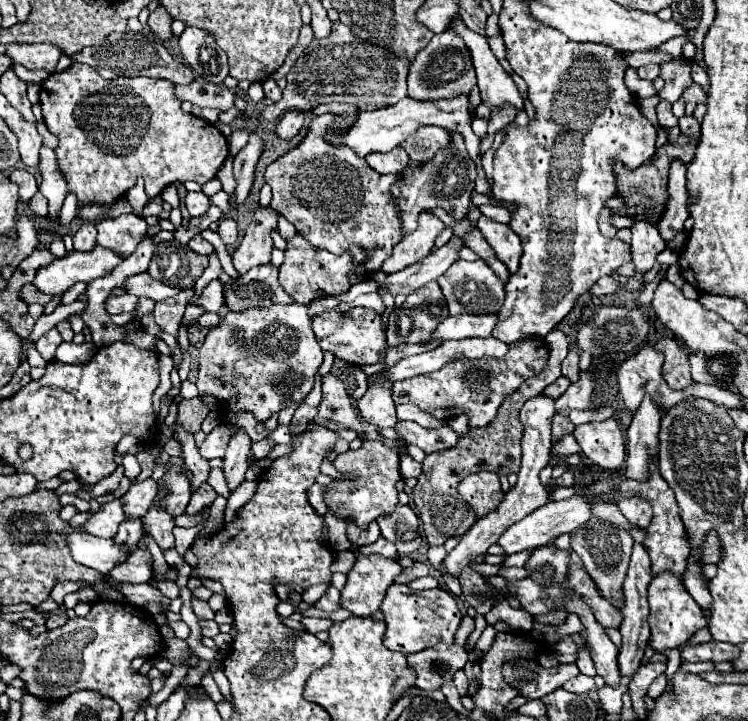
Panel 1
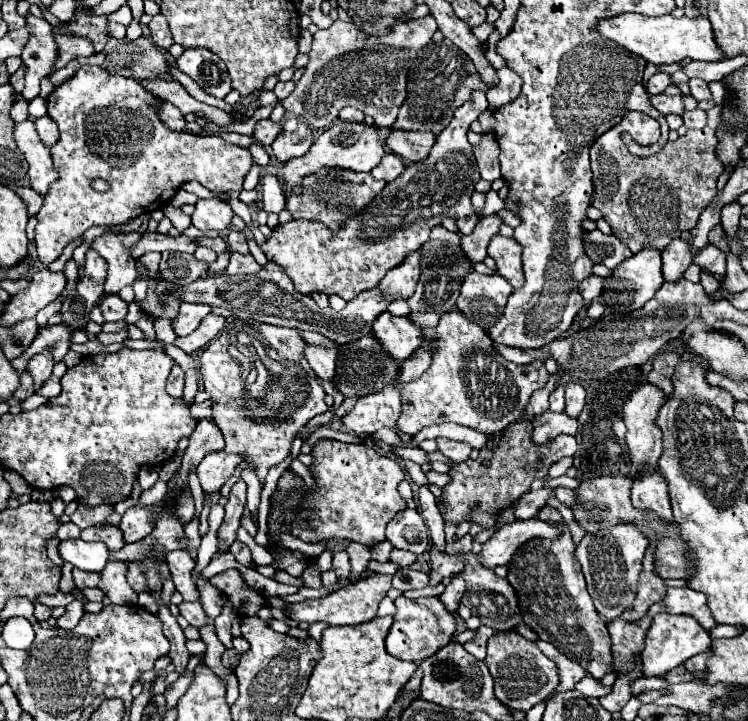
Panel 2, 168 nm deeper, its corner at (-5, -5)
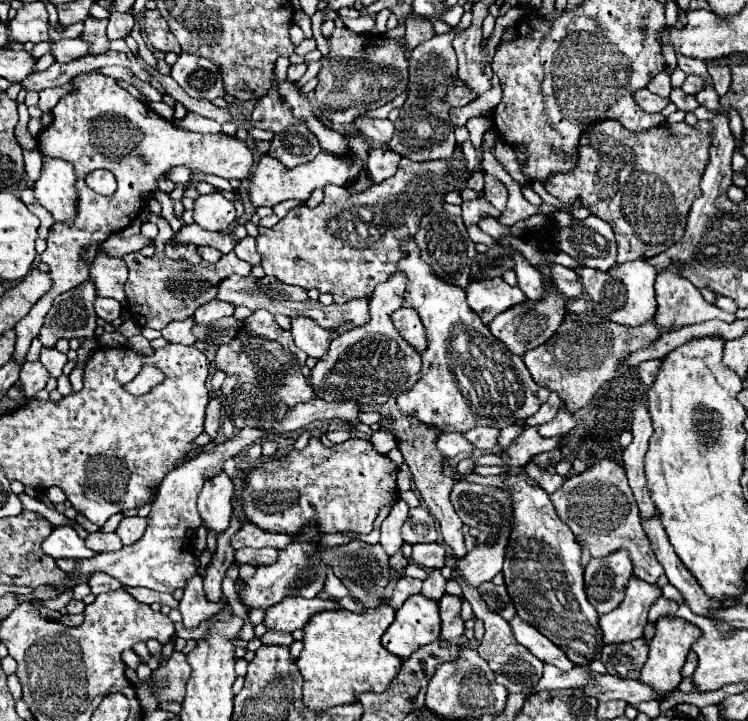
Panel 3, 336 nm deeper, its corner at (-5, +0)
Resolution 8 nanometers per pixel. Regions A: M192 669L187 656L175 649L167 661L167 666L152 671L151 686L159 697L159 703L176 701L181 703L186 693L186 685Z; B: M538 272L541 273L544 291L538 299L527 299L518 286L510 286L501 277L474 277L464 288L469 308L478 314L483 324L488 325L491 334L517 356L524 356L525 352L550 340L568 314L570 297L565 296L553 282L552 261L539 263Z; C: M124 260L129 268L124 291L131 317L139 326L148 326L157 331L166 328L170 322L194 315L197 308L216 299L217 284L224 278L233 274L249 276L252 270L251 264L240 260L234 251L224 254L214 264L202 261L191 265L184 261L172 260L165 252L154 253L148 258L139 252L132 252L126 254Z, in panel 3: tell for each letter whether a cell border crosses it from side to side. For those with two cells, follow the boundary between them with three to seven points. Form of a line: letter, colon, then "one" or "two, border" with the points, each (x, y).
A: one
B: two, border (526, 298), (523, 302), (516, 303), (498, 313), (487, 324)
C: one

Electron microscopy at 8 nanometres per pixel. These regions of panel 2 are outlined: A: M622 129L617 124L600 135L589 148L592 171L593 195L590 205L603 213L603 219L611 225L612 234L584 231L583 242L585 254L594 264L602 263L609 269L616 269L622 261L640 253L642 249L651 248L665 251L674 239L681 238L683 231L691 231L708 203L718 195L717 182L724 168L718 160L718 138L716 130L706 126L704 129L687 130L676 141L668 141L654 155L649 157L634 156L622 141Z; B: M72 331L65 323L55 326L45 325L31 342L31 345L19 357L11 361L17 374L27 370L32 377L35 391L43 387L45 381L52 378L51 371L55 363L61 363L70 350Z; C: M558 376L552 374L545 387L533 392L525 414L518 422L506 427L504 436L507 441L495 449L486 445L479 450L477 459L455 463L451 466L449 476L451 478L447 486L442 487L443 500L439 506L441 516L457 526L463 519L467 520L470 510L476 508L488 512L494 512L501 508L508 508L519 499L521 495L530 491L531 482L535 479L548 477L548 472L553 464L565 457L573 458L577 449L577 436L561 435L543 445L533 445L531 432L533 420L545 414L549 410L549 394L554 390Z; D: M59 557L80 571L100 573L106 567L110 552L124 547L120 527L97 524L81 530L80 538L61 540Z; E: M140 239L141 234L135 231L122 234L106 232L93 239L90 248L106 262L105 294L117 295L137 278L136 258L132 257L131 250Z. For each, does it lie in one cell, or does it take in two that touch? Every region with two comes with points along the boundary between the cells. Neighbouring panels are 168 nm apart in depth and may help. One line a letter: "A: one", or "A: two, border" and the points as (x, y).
A: two, border (612, 234), (622, 243), (633, 254)
B: two, border (55, 362), (50, 352), (43, 350), (35, 354), (28, 361), (26, 369)
C: one
D: two, border (80, 538), (87, 541), (100, 541), (110, 551)
E: one

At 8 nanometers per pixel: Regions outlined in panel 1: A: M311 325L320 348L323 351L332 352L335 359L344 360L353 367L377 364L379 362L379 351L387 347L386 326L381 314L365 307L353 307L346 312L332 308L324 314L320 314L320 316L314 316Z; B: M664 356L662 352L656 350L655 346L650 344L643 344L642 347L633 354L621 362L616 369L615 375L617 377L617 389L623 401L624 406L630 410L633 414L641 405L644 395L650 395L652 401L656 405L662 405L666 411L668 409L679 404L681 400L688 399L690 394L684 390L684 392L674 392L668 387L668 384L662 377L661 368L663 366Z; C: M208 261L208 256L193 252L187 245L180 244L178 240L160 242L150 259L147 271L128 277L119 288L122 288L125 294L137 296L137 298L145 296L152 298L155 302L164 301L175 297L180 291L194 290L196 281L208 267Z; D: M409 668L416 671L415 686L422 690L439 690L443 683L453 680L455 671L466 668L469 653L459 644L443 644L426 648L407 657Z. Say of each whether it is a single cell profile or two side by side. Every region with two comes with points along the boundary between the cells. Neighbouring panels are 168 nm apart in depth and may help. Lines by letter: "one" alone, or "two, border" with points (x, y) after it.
A: one
B: one
C: two, border (147, 270), (156, 279), (173, 285), (180, 290)
D: one

